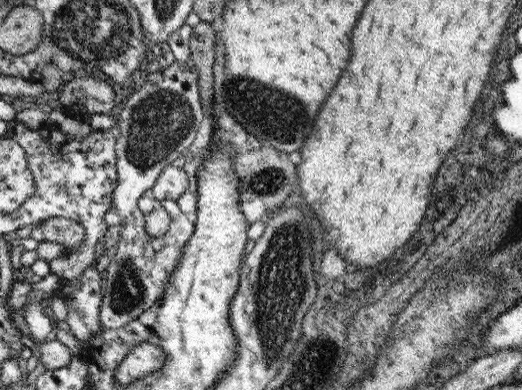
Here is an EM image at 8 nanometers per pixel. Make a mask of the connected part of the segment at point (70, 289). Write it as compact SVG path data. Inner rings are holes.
M88 266L82 275L72 280L60 278L60 286L50 296L64 300L68 310L80 313L80 317L84 319L86 327L92 331L92 334L102 331L100 305L103 301L103 292L100 271ZM66 295L70 295L70 298Z

